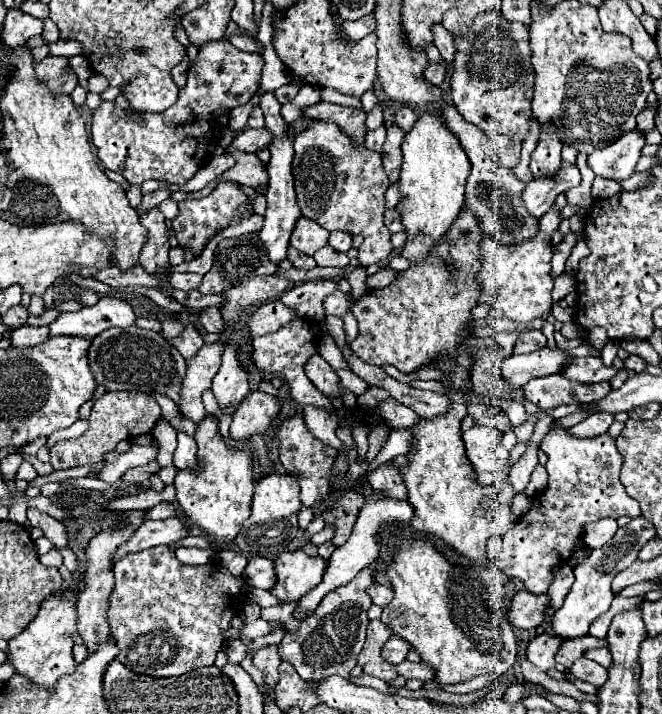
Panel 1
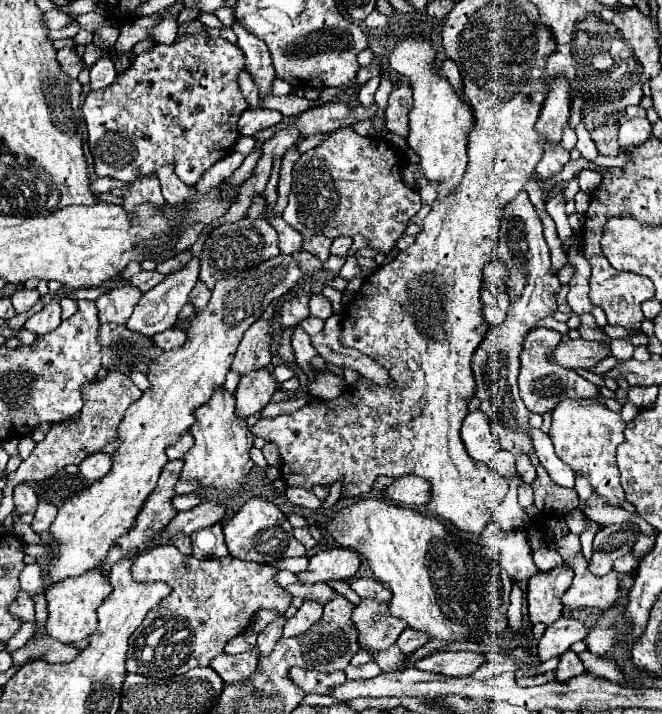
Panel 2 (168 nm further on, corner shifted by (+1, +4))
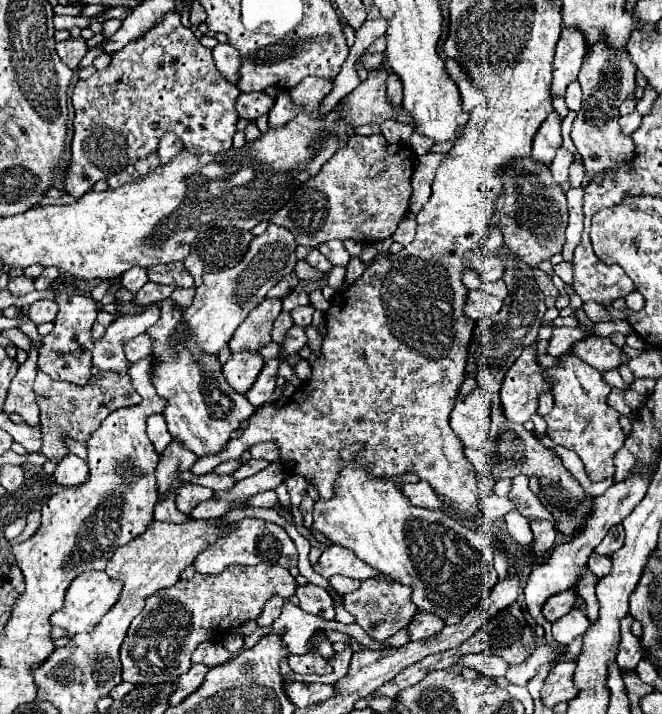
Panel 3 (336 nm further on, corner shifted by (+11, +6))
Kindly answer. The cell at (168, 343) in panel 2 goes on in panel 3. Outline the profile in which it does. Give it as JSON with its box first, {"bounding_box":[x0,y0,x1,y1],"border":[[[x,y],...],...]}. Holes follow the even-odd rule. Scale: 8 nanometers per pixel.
{"bounding_box":[123,334,151,364],"border":[[[147,334],[135,336],[129,342],[125,342],[123,346],[125,346],[125,356],[127,356],[129,364],[133,364],[133,362],[137,362],[141,358],[147,358],[151,354],[151,340],[149,340]]]}

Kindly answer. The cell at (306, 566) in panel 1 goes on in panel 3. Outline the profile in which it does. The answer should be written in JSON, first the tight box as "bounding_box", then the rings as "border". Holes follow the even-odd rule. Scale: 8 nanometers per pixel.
{"bounding_box":[313,546,379,580],"border":[[[329,546],[321,556],[321,562],[315,564],[313,570],[319,572],[323,578],[341,574],[341,576],[355,578],[355,580],[375,578],[379,574],[375,568],[359,560],[349,548],[343,548],[343,546]]]}

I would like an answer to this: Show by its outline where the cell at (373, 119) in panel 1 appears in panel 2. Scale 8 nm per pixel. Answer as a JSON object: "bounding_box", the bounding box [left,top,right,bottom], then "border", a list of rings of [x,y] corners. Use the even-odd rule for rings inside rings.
{"bounding_box":[359,76,379,108],"border":[[[375,76],[375,78],[371,78],[361,90],[359,90],[359,100],[361,100],[361,104],[365,106],[365,108],[369,108],[371,104],[375,104],[375,100],[373,100],[373,96],[375,96],[375,90],[377,90],[377,86],[379,86],[379,76]]]}

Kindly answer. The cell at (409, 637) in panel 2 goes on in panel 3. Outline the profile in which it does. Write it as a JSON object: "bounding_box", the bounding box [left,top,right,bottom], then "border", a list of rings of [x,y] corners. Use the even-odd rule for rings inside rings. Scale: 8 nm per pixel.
{"bounding_box":[409,612,445,640],"border":[[[417,612],[417,618],[413,618],[413,624],[409,624],[409,638],[411,640],[423,640],[437,632],[441,632],[445,622],[435,616],[433,612]]]}

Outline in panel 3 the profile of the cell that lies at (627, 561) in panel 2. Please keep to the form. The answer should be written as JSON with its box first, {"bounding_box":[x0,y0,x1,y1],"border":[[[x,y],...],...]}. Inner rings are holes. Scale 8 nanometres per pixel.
{"bounding_box":[587,554,611,578],"border":[[[591,554],[587,566],[589,566],[589,570],[591,570],[597,578],[601,578],[601,576],[607,576],[607,574],[609,574],[609,570],[611,570],[611,558],[599,556],[599,554]]]}

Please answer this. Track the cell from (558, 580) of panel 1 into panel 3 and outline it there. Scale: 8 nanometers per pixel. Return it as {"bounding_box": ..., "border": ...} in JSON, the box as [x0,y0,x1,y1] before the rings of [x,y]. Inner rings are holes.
{"bounding_box":[505,510,531,548],"border":[[[511,510],[505,514],[505,526],[509,536],[513,536],[523,548],[529,546],[531,530],[529,530],[529,520],[525,516],[521,516],[517,510]]]}

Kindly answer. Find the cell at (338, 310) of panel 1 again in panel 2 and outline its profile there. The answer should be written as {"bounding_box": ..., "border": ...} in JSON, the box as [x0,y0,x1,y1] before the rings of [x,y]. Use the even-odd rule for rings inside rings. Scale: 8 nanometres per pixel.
{"bounding_box":[309,292,333,320],"border":[[[321,292],[311,296],[311,300],[309,300],[309,308],[311,308],[311,316],[323,318],[323,320],[327,320],[327,318],[333,314],[333,308],[331,308],[331,300],[329,300],[327,296],[323,296]]]}

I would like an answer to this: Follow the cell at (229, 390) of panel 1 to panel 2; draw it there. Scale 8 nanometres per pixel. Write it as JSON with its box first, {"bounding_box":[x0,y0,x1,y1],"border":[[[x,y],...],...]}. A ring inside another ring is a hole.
{"bounding_box":[231,320,271,376],"border":[[[257,320],[241,338],[237,352],[233,356],[231,370],[239,376],[249,374],[253,370],[267,368],[271,362],[271,350],[269,350],[269,320]]]}

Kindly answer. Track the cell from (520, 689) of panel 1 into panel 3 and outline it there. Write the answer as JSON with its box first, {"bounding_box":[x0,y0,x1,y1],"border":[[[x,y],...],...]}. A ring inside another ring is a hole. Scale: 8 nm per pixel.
{"bounding_box":[557,636,583,662],"border":[[[578,636],[571,642],[571,644],[566,646],[565,654],[563,654],[561,658],[557,658],[557,662],[563,662],[565,660],[576,660],[577,656],[581,652],[582,645],[583,645],[582,636]]]}

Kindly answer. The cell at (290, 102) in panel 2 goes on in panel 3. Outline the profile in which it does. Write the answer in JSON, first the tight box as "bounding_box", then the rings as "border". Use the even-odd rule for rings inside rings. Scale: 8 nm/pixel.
{"bounding_box":[235,92,273,120],"border":[[[249,92],[249,94],[241,94],[235,100],[235,110],[239,112],[241,118],[245,120],[255,120],[263,114],[269,112],[269,108],[273,106],[273,98],[263,94],[263,92]]]}

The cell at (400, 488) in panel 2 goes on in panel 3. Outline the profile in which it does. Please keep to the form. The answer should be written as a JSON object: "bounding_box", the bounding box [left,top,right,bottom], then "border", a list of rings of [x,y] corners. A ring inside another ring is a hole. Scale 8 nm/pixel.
{"bounding_box":[403,482,445,510],"border":[[[417,482],[417,484],[405,484],[403,494],[411,500],[413,506],[419,508],[429,508],[429,510],[443,510],[445,504],[437,496],[437,492],[429,486],[429,482]]]}

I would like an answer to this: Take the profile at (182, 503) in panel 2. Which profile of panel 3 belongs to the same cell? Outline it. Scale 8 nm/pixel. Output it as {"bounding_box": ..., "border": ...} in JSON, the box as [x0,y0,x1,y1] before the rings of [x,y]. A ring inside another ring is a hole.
{"bounding_box":[177,484,213,514],"border":[[[185,484],[183,488],[177,490],[177,510],[181,514],[187,514],[197,506],[201,504],[203,500],[209,500],[213,496],[213,490],[211,488],[205,488],[205,486],[197,486],[197,484]]]}

